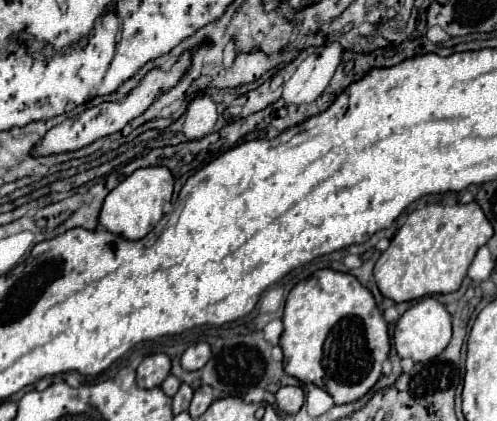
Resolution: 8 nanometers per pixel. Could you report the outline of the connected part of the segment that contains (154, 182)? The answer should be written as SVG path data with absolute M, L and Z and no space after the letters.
M166 168L136 170L126 180L122 180L122 184L118 184L118 188L114 188L106 196L100 216L98 216L98 224L102 228L106 228L108 232L120 234L128 240L144 238L164 216L164 206L172 198L172 186L174 186L174 178L170 176L170 172L166 172Z

